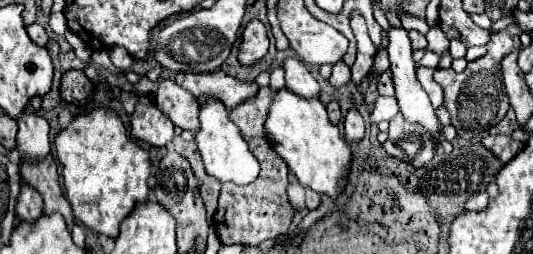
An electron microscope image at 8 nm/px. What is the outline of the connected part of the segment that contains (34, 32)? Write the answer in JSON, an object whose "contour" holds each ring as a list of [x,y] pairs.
{"contour":[[[30,24],[30,26],[26,26],[26,32],[28,32],[28,36],[30,36],[30,40],[34,40],[34,44],[38,44],[38,46],[46,46],[48,44],[48,32],[40,26],[40,24]]]}

